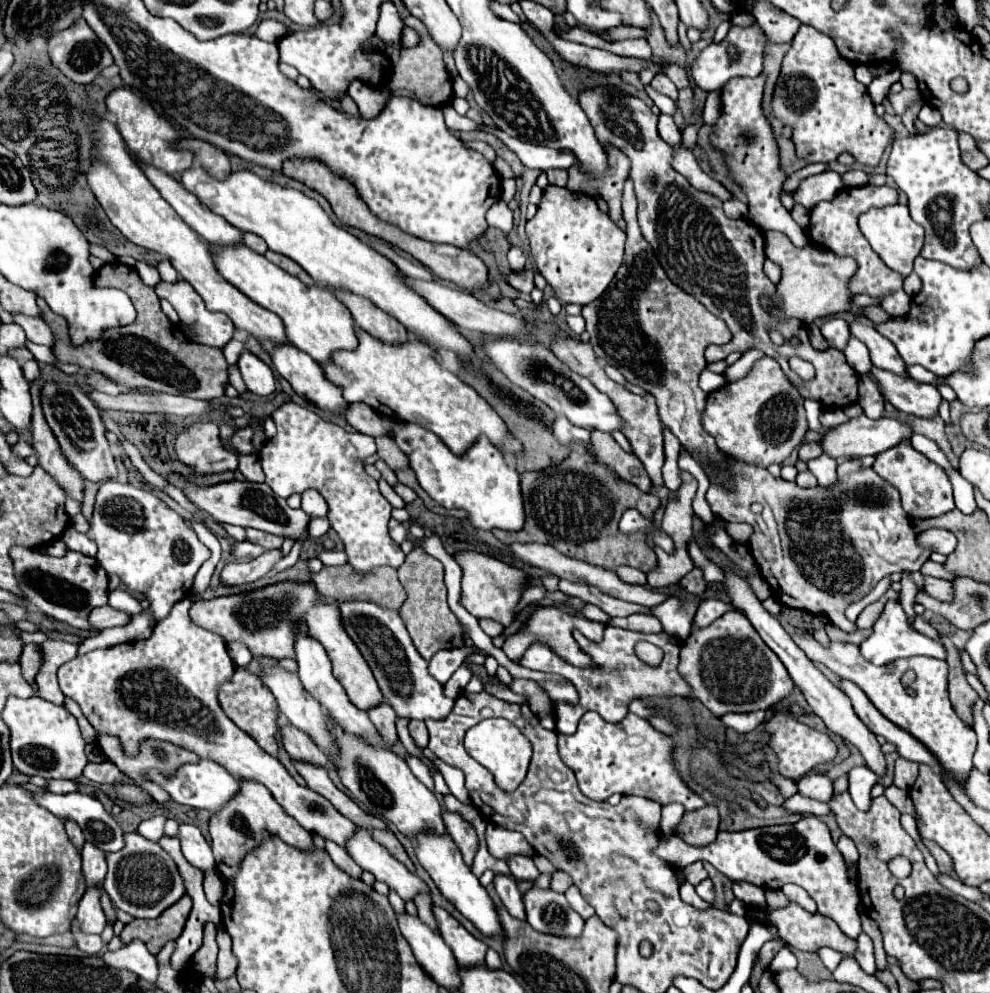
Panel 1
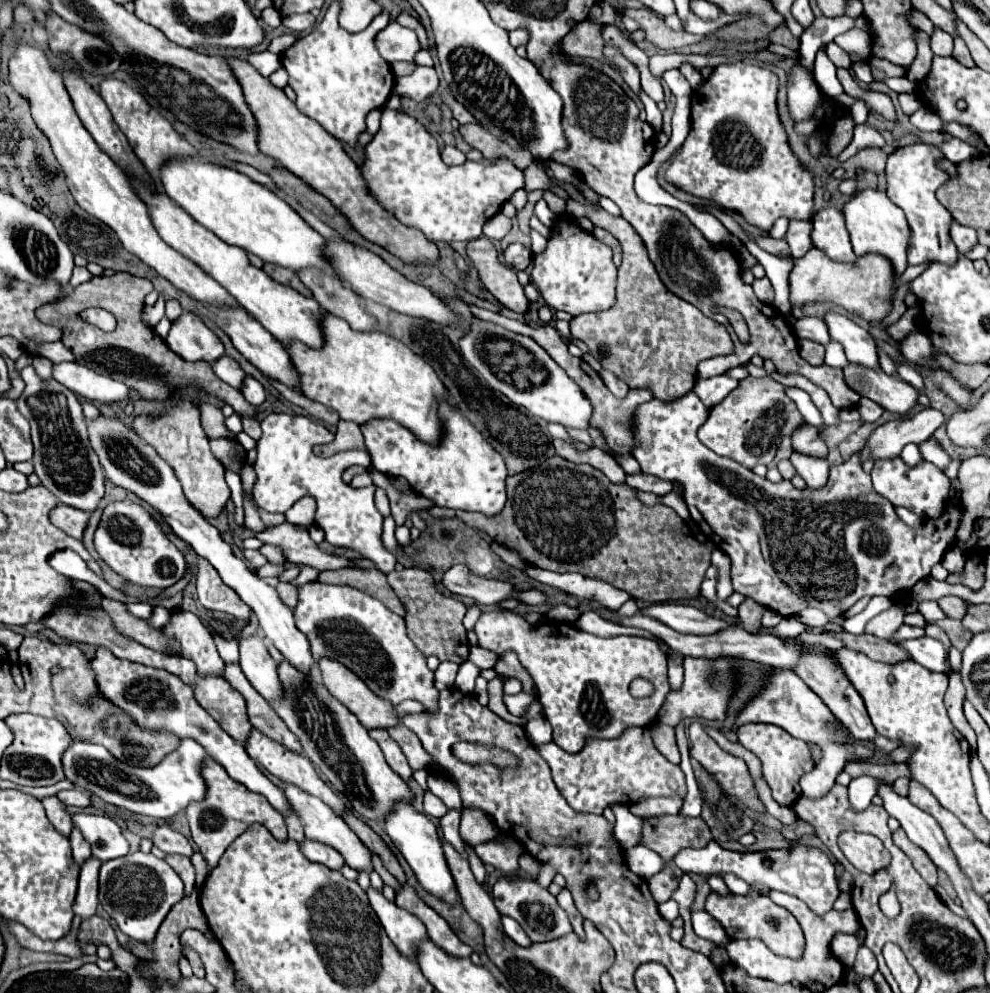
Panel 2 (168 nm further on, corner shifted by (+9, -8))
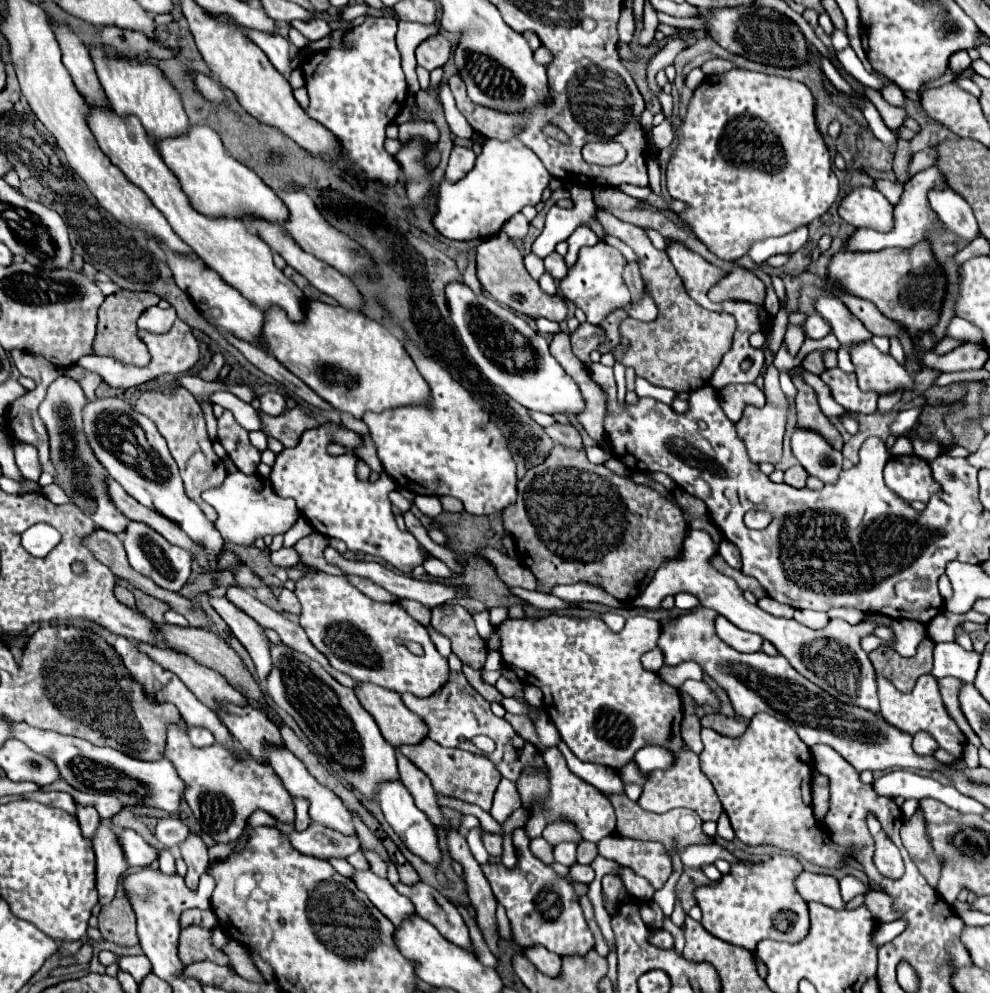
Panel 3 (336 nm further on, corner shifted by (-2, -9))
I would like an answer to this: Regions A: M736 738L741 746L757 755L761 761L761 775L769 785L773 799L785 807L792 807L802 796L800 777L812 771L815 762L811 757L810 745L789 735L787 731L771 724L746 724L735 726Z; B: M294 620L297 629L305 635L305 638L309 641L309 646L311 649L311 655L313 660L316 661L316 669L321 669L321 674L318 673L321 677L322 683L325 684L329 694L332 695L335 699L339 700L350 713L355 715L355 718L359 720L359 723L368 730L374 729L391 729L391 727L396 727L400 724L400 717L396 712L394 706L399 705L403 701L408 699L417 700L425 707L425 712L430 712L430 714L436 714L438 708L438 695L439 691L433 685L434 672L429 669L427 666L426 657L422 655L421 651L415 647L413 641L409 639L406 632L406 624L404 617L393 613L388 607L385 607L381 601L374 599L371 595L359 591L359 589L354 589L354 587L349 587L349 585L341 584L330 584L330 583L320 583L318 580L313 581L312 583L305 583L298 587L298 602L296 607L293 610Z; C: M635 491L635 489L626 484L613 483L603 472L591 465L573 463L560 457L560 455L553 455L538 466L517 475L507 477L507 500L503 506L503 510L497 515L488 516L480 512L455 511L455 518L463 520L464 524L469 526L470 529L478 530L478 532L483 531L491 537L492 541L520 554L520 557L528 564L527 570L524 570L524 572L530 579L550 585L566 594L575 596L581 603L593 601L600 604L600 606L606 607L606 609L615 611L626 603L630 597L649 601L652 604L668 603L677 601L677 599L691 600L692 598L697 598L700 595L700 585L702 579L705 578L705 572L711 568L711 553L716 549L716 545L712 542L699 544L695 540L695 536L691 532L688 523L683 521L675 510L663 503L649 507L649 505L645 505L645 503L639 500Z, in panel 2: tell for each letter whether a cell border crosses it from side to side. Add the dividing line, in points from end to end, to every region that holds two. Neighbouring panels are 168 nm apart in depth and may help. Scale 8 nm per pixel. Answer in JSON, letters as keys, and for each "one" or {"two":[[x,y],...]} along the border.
{"A":"one","B":{"two":[[316,662],[326,657],[344,664],[375,694],[384,698],[393,706]]},"C":{"two":[[528,566],[556,572],[574,571],[604,579],[623,589],[630,596]]}}

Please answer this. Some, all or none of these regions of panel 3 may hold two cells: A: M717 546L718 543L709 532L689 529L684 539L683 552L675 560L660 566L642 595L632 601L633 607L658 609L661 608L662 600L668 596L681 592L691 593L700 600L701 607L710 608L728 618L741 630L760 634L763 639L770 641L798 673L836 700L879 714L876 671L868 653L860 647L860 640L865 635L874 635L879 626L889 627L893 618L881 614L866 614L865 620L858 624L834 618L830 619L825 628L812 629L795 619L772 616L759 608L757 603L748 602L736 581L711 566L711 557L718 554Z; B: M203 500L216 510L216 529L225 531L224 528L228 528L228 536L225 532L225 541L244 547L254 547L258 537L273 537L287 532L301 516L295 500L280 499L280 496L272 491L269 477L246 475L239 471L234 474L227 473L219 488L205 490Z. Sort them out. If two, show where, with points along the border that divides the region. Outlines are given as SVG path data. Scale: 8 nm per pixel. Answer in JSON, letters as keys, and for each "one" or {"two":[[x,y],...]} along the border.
{"A":"one","B":"one"}

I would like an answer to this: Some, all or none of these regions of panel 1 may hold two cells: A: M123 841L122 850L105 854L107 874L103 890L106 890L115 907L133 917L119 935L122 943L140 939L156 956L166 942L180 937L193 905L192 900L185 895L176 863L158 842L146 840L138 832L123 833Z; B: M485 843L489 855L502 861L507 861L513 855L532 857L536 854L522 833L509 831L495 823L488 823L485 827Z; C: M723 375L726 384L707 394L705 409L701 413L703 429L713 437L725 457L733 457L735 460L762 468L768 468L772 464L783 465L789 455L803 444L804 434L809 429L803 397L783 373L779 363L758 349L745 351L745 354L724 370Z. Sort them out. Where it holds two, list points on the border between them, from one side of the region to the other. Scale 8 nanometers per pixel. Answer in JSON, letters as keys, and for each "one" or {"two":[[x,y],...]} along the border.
{"A":{"two":[[184,895],[155,918],[133,918]]},"B":"one","C":{"two":[[764,356],[744,376],[733,382],[726,382]]}}

